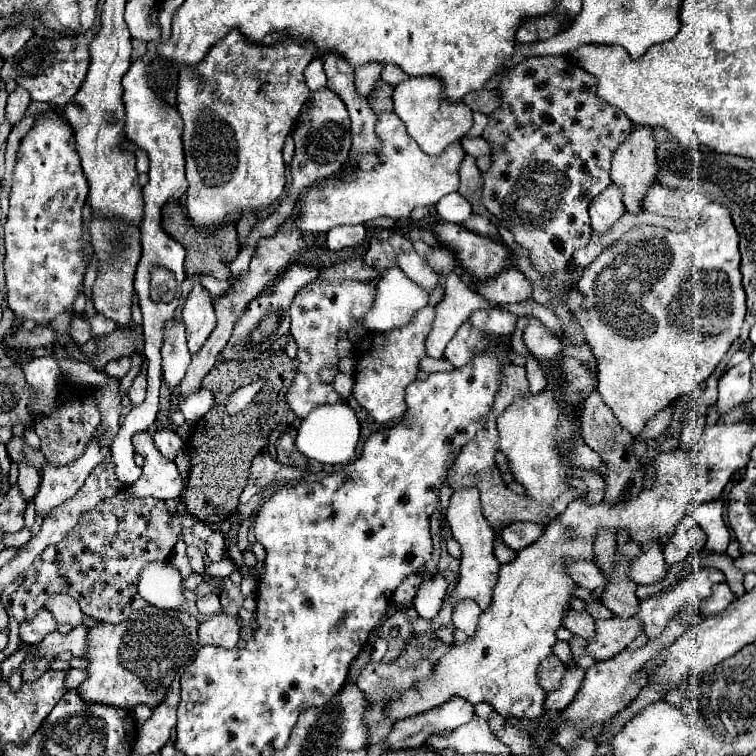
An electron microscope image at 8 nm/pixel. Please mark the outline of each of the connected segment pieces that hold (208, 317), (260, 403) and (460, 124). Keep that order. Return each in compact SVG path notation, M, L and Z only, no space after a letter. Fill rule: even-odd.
M200 280L194 282L194 288L190 290L184 308L182 308L182 320L186 324L186 334L188 334L188 348L192 354L196 354L212 330L216 328L216 316L212 308L212 298L208 290L200 284Z
M286 336L274 340L272 346L252 362L220 362L202 380L202 388L214 392L216 406L194 424L188 446L184 448L190 456L190 474L184 502L186 510L204 524L222 524L236 512L238 498L246 486L254 456L258 456L266 448L268 438L278 424L292 424L292 420L296 418L296 414L288 408L284 396L294 380L298 360L286 356L284 344ZM254 380L266 380L254 400L240 414L226 414L224 404L228 396Z
M412 76L394 86L394 114L406 124L408 134L426 154L440 154L448 144L466 136L472 126L472 110L464 102L450 102L442 96L442 82L436 76Z

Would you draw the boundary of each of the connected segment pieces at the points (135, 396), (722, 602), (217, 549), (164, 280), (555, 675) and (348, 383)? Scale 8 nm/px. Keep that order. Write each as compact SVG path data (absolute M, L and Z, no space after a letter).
M144 360L144 368L142 368L142 372L134 378L134 382L132 382L132 386L130 386L130 390L128 390L128 396L130 396L130 400L132 400L132 404L136 406L136 404L140 404L142 400L144 400L144 396L146 396L146 360Z
M728 582L716 584L716 588L712 588L712 596L700 604L698 614L702 620L712 618L714 614L720 614L724 608L728 608L728 604L732 604L732 600L736 600L736 594L728 586Z
M212 532L210 538L206 540L206 554L208 554L208 558L210 558L212 562L222 560L222 558L224 558L224 546L226 546L224 536L222 536L220 532Z
M152 268L150 292L152 292L152 300L160 298L170 302L176 296L176 278L172 276L172 272L168 272L166 268Z
M554 654L548 656L548 660L542 660L540 662L540 672L538 672L538 680L540 680L540 686L550 692L550 690L556 690L560 686L560 680L566 672L566 666L564 662L560 662Z
M338 372L338 374L336 374L336 378L334 378L334 382L332 382L332 386L334 386L334 390L336 390L344 400L346 400L346 398L352 394L354 380L352 380L352 376L350 376L350 374Z

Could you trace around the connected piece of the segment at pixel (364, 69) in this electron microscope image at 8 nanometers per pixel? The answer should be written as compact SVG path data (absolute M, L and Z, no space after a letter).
M368 62L356 66L356 88L362 96L368 96L374 88L374 82L380 78L380 62Z

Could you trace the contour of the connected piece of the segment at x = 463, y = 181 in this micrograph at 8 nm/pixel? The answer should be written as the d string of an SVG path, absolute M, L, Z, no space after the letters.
M464 156L462 164L460 164L460 188L458 188L458 192L464 198L470 198L480 186L482 186L482 174L476 166L476 158Z

